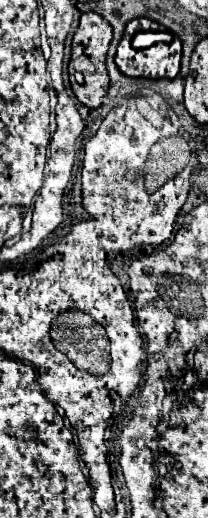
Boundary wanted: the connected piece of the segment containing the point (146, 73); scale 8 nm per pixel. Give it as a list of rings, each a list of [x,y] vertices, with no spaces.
[[[140,19],[130,21],[128,23],[125,36],[120,41],[114,57],[114,61],[119,70],[126,76],[146,79],[173,79],[178,75],[180,70],[180,56],[182,56],[182,42],[177,37],[170,44],[158,43],[147,49],[135,50],[131,46],[131,39],[136,33],[132,29],[132,22],[137,22]]]

